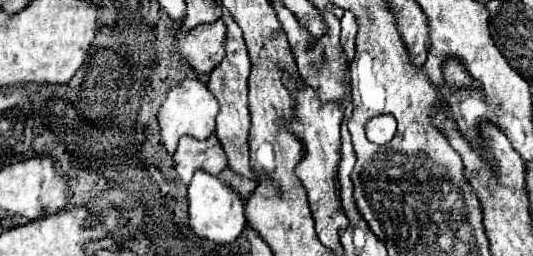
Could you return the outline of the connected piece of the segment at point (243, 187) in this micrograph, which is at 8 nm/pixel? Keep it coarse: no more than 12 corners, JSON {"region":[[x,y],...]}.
{"region":[[234,175],[230,187],[246,197],[256,189],[258,181]]}

